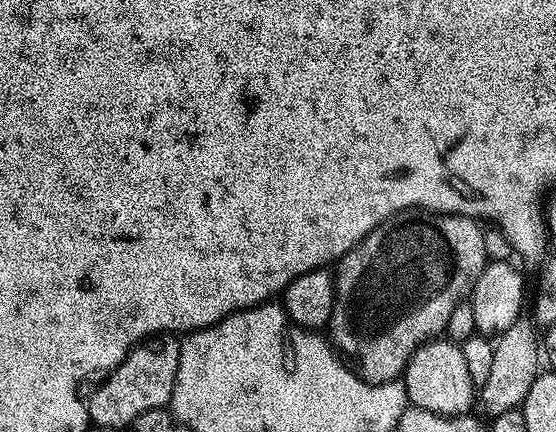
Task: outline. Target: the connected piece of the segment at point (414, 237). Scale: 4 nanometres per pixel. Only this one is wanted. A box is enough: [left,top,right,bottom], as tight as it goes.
[328,210,488,384]

